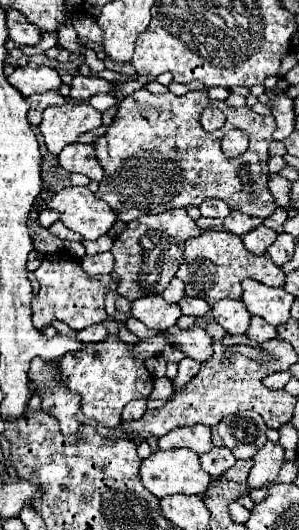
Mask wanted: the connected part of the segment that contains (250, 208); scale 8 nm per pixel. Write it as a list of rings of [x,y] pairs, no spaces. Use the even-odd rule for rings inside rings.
[[[146,88],[136,90],[122,100],[108,132],[94,142],[98,162],[106,172],[96,198],[104,200],[122,222],[172,208],[200,206],[208,198],[220,198],[232,210],[240,210],[248,216],[268,218],[276,210],[276,202],[268,192],[268,146],[274,130],[276,120],[272,114],[260,116],[248,106],[232,108],[226,102],[210,100],[206,90],[194,90],[184,96],[170,92],[150,94]],[[206,106],[220,108],[226,114],[224,124],[228,126],[216,132],[204,132],[198,118]],[[230,124],[240,124],[240,130],[250,136],[250,150],[234,160],[226,158],[220,150],[220,140]],[[242,166],[248,168],[250,184],[238,178]]]

